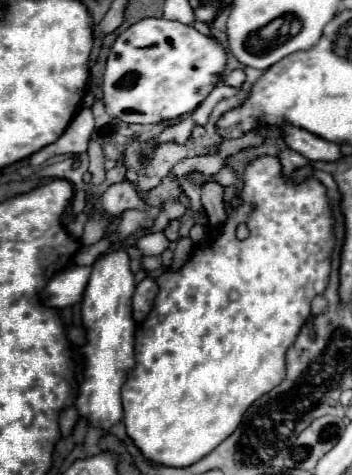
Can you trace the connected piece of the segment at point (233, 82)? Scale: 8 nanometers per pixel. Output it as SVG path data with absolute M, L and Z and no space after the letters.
M243 69L227 71L227 73L223 75L223 81L225 81L227 85L231 85L231 87L239 87L239 85L245 81L245 73L243 73Z

